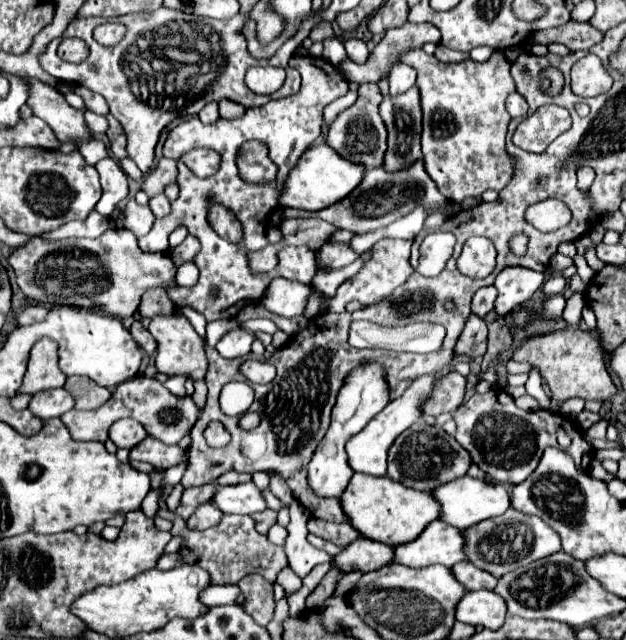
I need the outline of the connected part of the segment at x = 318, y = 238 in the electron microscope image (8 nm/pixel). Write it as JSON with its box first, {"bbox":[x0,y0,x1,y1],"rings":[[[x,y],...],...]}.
{"bbox":[273,216,339,250],"rings":[[[319,216],[311,218],[293,218],[283,220],[279,226],[283,240],[273,244],[273,250],[283,250],[285,246],[307,246],[309,250],[319,250],[323,244],[329,242],[329,238],[339,230],[333,224],[327,224]]]}

